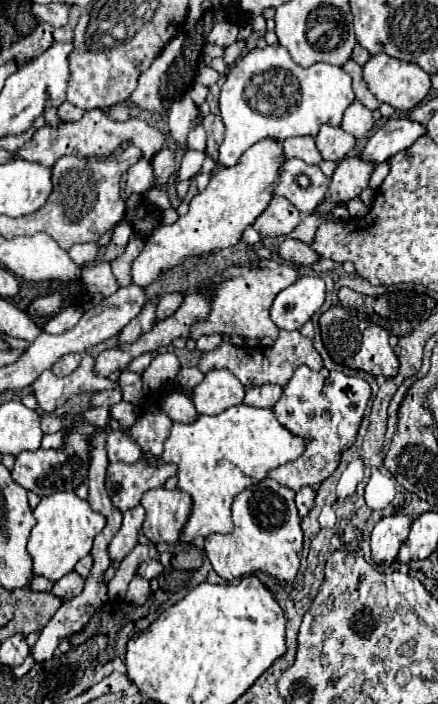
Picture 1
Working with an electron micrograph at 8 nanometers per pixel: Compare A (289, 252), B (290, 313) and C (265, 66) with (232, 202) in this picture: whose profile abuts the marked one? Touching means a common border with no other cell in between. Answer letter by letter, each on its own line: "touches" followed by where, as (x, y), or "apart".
A: apart
B: apart
C: touches (250, 146)

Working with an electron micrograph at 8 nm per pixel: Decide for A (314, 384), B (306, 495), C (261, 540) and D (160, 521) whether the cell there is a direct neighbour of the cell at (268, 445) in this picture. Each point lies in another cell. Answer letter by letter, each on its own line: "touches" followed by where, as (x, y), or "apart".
A: touches (294, 434)
B: apart
C: touches (231, 509)
D: touches (190, 511)

